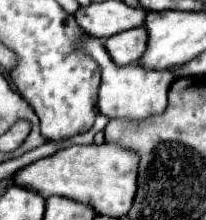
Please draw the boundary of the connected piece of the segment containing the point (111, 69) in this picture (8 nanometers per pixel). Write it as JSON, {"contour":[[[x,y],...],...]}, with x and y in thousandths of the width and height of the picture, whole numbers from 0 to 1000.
{"contour":[[[403,150],[383,214],[461,268],[461,286],[490,314],[490,386],[481,386],[481,450],[471,486],[500,523],[529,523],[539,541],[704,541],[723,523],[772,523],[811,486],[811,423],[850,350],[820,323],[723,323],[675,305],[665,286],[636,295],[558,295],[519,223],[500,214],[500,186],[471,168],[442,168]]]}

